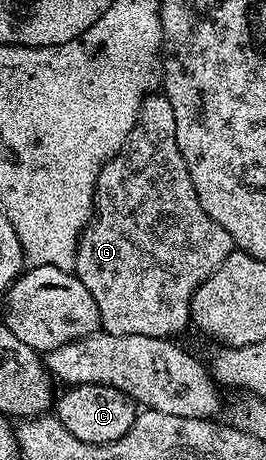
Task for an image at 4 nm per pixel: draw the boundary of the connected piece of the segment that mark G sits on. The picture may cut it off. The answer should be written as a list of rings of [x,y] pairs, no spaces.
[[[165,93],[147,94],[138,110],[136,124],[128,136],[128,140],[122,146],[122,151],[115,158],[108,159],[100,172],[98,187],[94,189],[94,217],[90,225],[82,231],[82,238],[78,241],[78,251],[74,257],[73,273],[77,274],[78,279],[84,284],[84,288],[88,288],[88,292],[92,292],[92,300],[96,300],[101,329],[105,333],[115,334],[118,338],[129,334],[169,339],[178,336],[174,334],[180,333],[185,326],[191,325],[190,301],[196,288],[200,288],[200,284],[204,284],[204,280],[208,280],[208,276],[212,276],[212,272],[216,272],[216,268],[220,268],[220,264],[224,264],[224,260],[234,249],[236,247],[232,236],[228,232],[224,232],[224,228],[220,228],[220,224],[216,224],[216,220],[212,220],[212,216],[208,216],[208,212],[204,212],[204,208],[200,208],[196,188],[192,184],[190,173],[184,164],[184,156],[180,152],[180,144],[176,144],[176,116],[172,104],[166,98]]]

